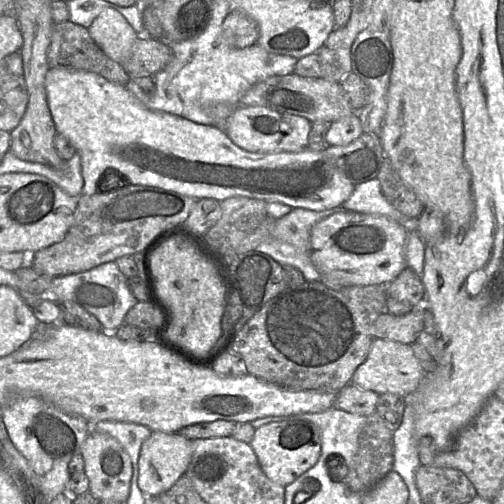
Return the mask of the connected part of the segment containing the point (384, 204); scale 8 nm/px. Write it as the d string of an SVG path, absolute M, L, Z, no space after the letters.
M377 179L355 185L354 191L342 208L351 212L387 216L402 225L408 233L418 232L418 219L407 217L395 209L382 194Z

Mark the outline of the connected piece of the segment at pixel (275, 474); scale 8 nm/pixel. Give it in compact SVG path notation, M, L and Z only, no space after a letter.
M285 419L257 428L250 446L265 475L274 483L285 487L317 463L321 453L321 436L311 422Z

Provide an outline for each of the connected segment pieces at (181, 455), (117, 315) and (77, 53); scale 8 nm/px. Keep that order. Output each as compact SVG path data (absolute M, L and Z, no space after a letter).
M154 431L143 442L138 460L138 486L145 496L159 497L182 477L192 456L192 442L179 433Z
M115 261L103 263L90 270L54 277L47 298L54 302L72 301L94 315L102 324L103 331L116 335L116 330L125 322L127 312L138 302L127 285L127 278L119 270Z
M70 21L54 23L47 50L47 59L52 68L70 71L88 71L104 79L126 86L131 80L123 66L110 59L91 38L88 29Z

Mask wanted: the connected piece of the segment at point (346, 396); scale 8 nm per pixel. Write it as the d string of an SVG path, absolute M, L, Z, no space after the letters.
M353 384L342 389L335 401L335 407L361 416L370 416L375 412L379 394L371 390L363 390Z

